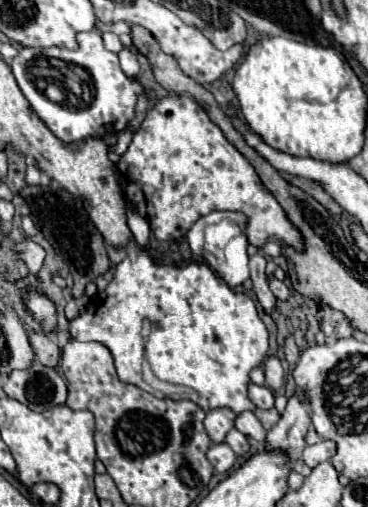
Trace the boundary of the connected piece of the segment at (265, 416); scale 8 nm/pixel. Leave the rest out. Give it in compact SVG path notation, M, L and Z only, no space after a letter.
M272 407L272 409L256 409L254 415L262 421L262 425L264 425L266 429L274 427L274 425L278 423L278 417L280 417L278 411L276 411L276 407Z

